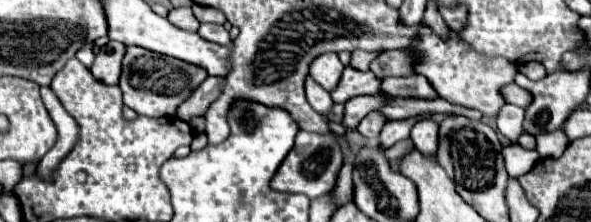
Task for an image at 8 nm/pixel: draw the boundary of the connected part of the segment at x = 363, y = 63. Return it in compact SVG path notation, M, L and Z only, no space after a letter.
M354 50L352 52L352 62L350 66L358 68L358 70L368 70L370 68L370 62L378 56L380 52L366 52L366 50Z

